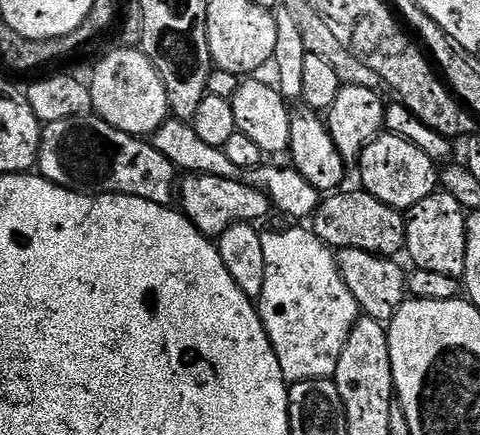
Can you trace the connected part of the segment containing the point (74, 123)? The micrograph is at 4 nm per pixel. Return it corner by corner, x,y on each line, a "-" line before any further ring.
83,116
56,122
45,123
42,139
38,145
37,173
52,184
62,186
66,190
74,190
77,194
124,194
148,199
162,205
169,205
176,190
176,171
174,165
145,139
137,135
125,134
103,118

